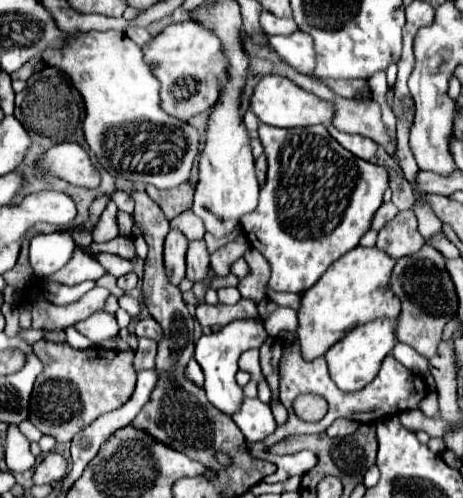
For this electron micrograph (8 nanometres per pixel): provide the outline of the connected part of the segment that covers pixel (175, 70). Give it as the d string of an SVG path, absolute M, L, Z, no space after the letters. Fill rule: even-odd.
M192 20L170 24L148 46L144 46L144 54L146 62L152 64L154 76L162 84L160 98L162 108L168 114L188 120L218 102L218 96L226 86L230 64L222 52L220 38L212 30Z

